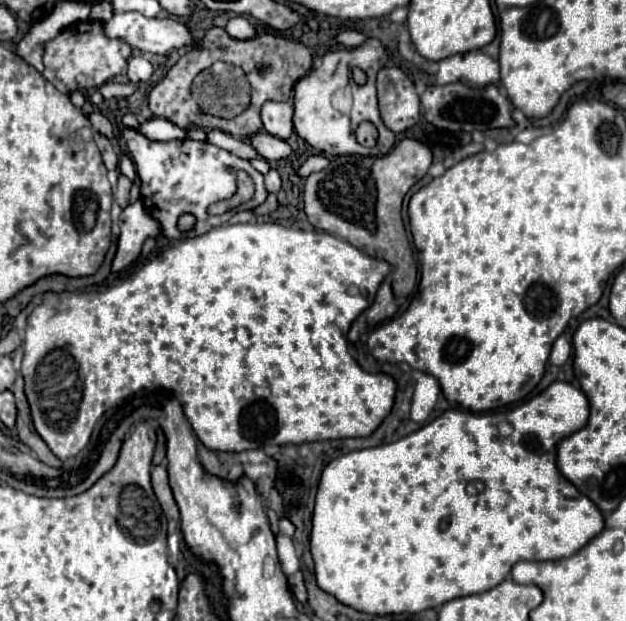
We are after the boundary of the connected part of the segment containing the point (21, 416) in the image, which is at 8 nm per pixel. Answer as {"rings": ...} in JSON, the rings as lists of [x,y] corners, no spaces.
{"rings":[[[18,399],[18,421],[16,421],[16,431],[22,443],[26,443],[42,463],[50,465],[50,467],[62,467],[62,461],[48,449],[48,445],[44,443],[44,439],[36,433],[34,425],[32,425],[32,417],[30,417],[30,407],[26,403],[26,399]]]}

